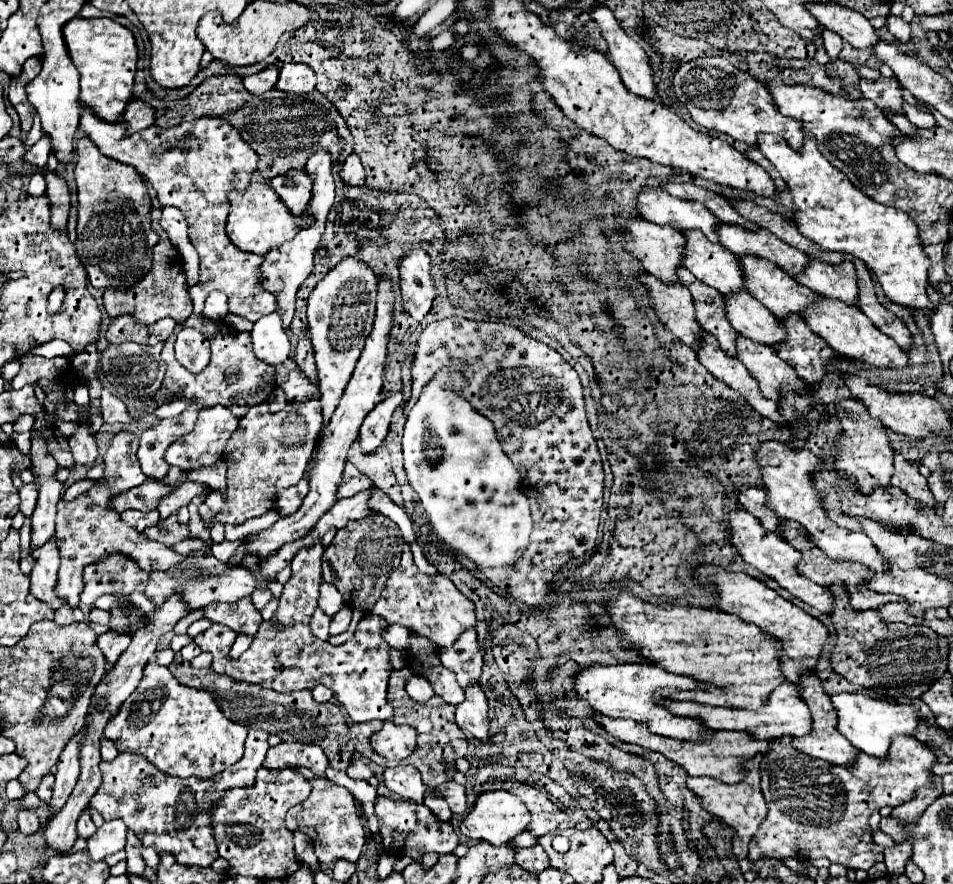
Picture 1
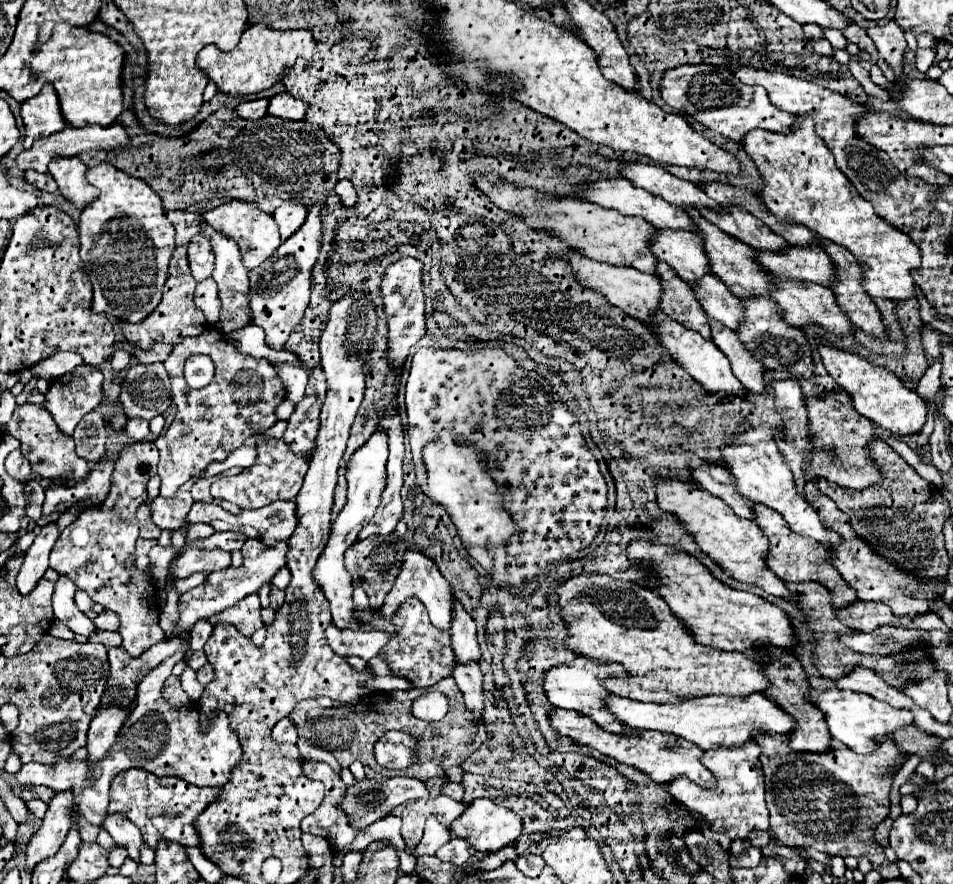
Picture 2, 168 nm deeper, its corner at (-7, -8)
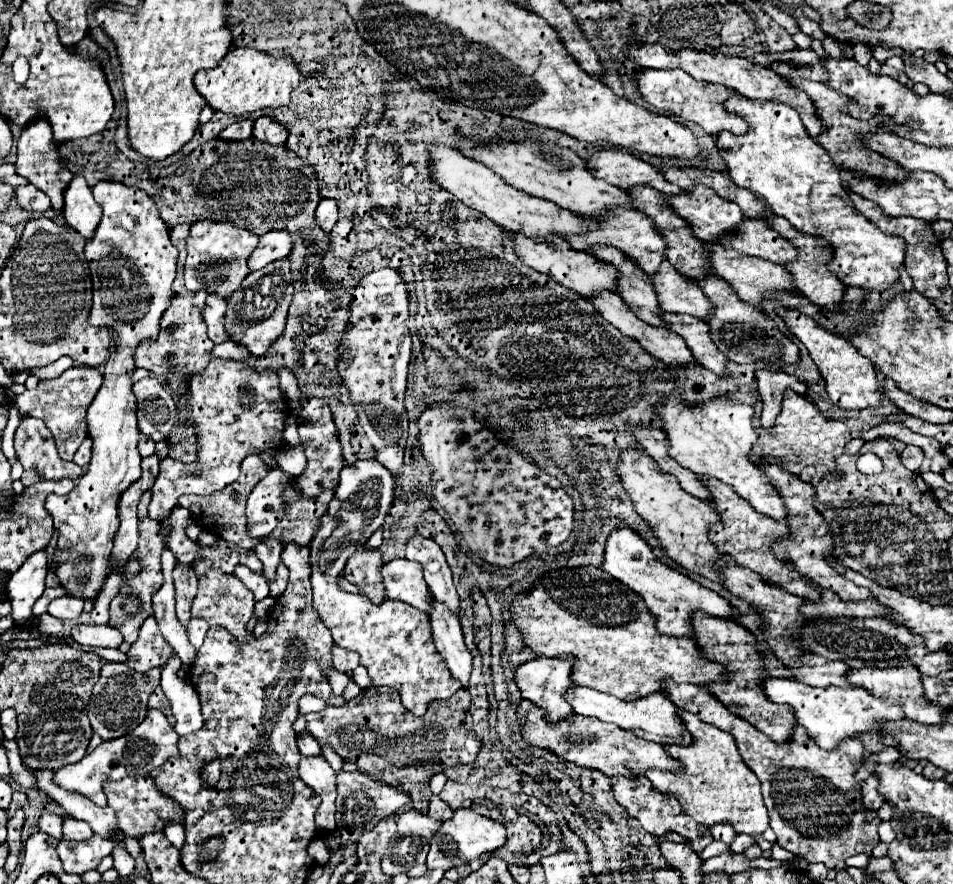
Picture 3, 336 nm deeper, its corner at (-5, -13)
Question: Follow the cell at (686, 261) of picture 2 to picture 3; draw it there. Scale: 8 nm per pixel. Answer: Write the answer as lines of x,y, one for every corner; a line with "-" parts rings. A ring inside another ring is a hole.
639,210
617,212
617,216
607,216
601,220
605,220
605,228
601,228
597,232
589,232
589,236
575,236
573,240
569,240
569,244
575,250
589,250
595,246
615,246
621,252
625,252
627,256
631,256
633,260
639,260
637,264
641,264
641,268
645,268
645,272
651,276
659,270
661,262
667,260
667,256
665,256
667,238
663,236
661,230
657,230
653,220
649,216
645,216
643,212
639,212

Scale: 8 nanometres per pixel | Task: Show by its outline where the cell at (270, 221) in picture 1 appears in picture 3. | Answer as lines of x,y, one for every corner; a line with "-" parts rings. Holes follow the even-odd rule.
199,220
191,226
191,234
187,240
187,262
185,262
185,286
193,292
207,290
217,292
219,296
229,298
249,274
247,260
251,252
257,248
259,236
241,228
239,224
227,220

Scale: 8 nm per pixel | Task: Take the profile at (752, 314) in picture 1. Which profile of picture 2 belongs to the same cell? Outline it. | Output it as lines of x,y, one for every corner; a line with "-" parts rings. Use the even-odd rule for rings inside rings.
705,275
699,283
689,283
695,291
695,299
709,317
721,321
729,329
737,329
743,321
743,303
721,283
715,275

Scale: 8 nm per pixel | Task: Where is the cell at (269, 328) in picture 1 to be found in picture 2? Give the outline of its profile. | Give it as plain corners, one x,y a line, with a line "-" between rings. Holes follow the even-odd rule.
283,365
283,367
277,367
277,375
279,375
279,379
283,381
283,385
287,389
287,399
293,405
297,405
303,399
303,393
305,393
305,387
307,387
307,379
309,379
305,367

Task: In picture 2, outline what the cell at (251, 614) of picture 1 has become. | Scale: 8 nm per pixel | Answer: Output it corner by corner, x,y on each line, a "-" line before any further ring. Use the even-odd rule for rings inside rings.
247,595
247,599
243,599
243,603
235,603
235,607
229,607
227,611
221,611
219,615
211,615
211,619
207,619
211,625
215,623
231,623
235,625
241,635
251,637
257,629
263,627
261,621
261,603
259,603
259,595

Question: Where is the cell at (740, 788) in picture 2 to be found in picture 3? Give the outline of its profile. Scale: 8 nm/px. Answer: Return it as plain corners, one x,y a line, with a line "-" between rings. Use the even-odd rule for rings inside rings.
679,710
679,716
685,720
685,726
689,726
689,732
693,734
693,744
685,748
677,746
667,748
673,758
683,762
683,772
679,774
665,770
647,772
645,776
651,780
653,788
669,796
675,796
683,804
687,814
691,814
699,824
713,826
717,822
729,822
737,834
741,832
751,836
763,834
769,828
769,816
761,796
761,782
741,760
735,738
729,732
715,728
713,724
701,722
697,716
685,710

